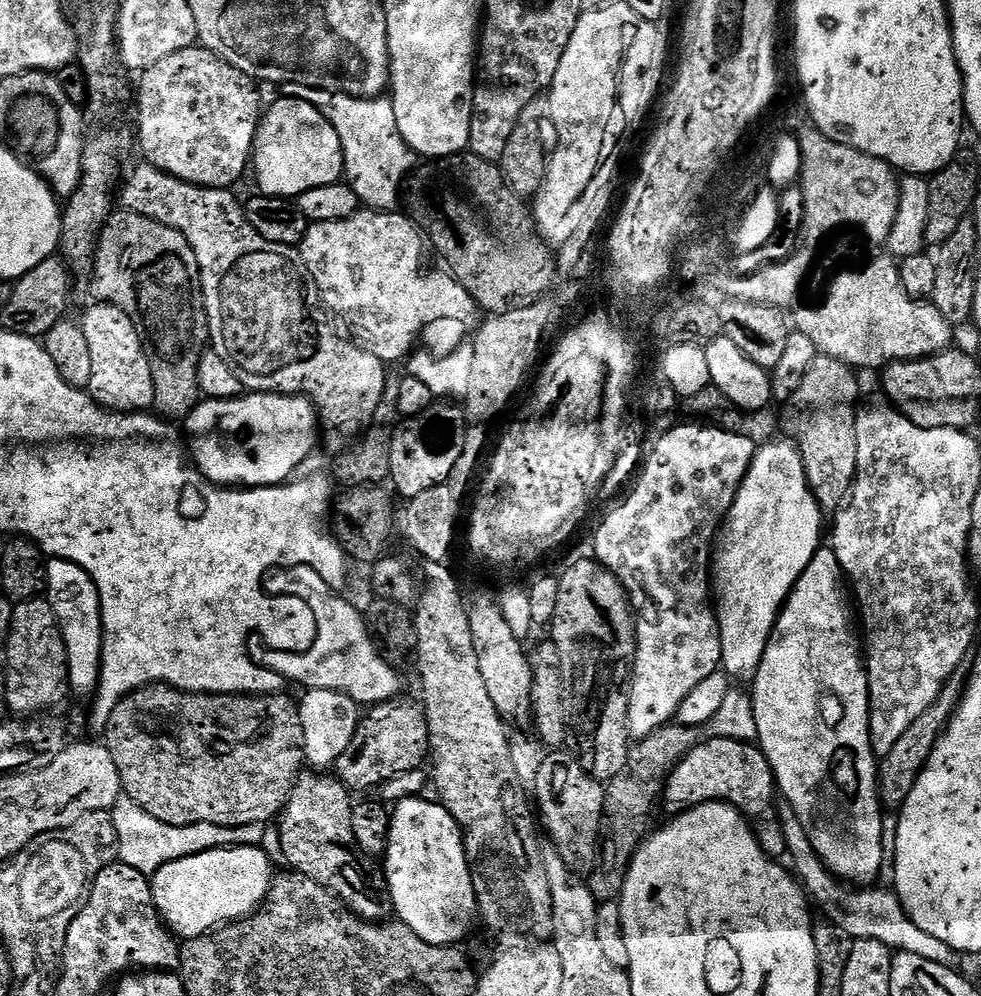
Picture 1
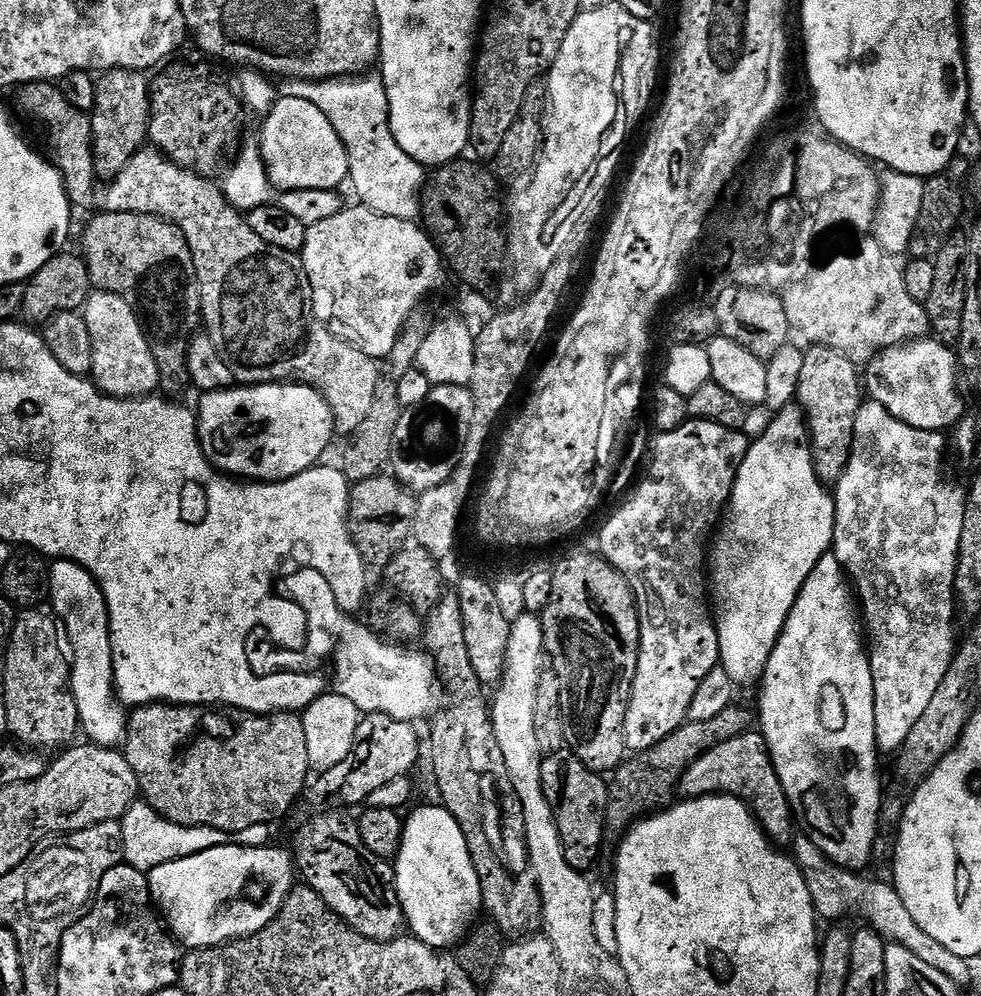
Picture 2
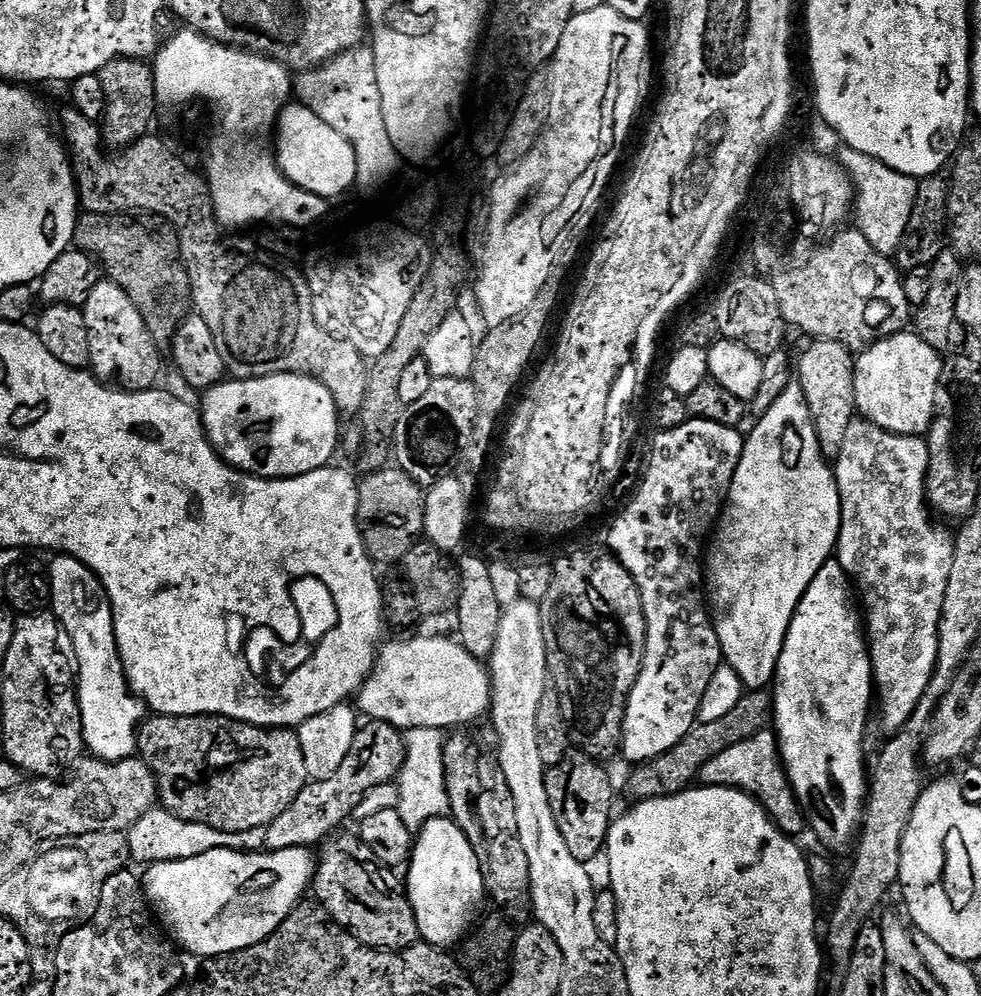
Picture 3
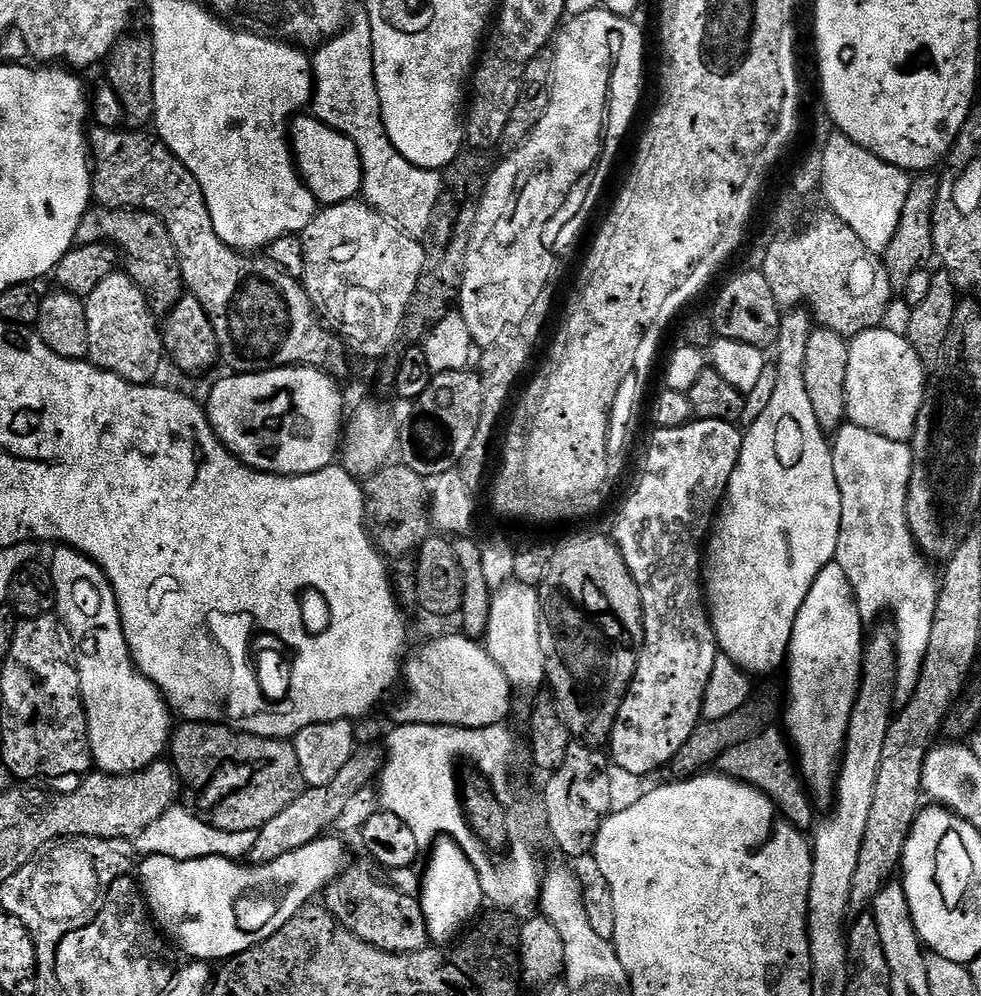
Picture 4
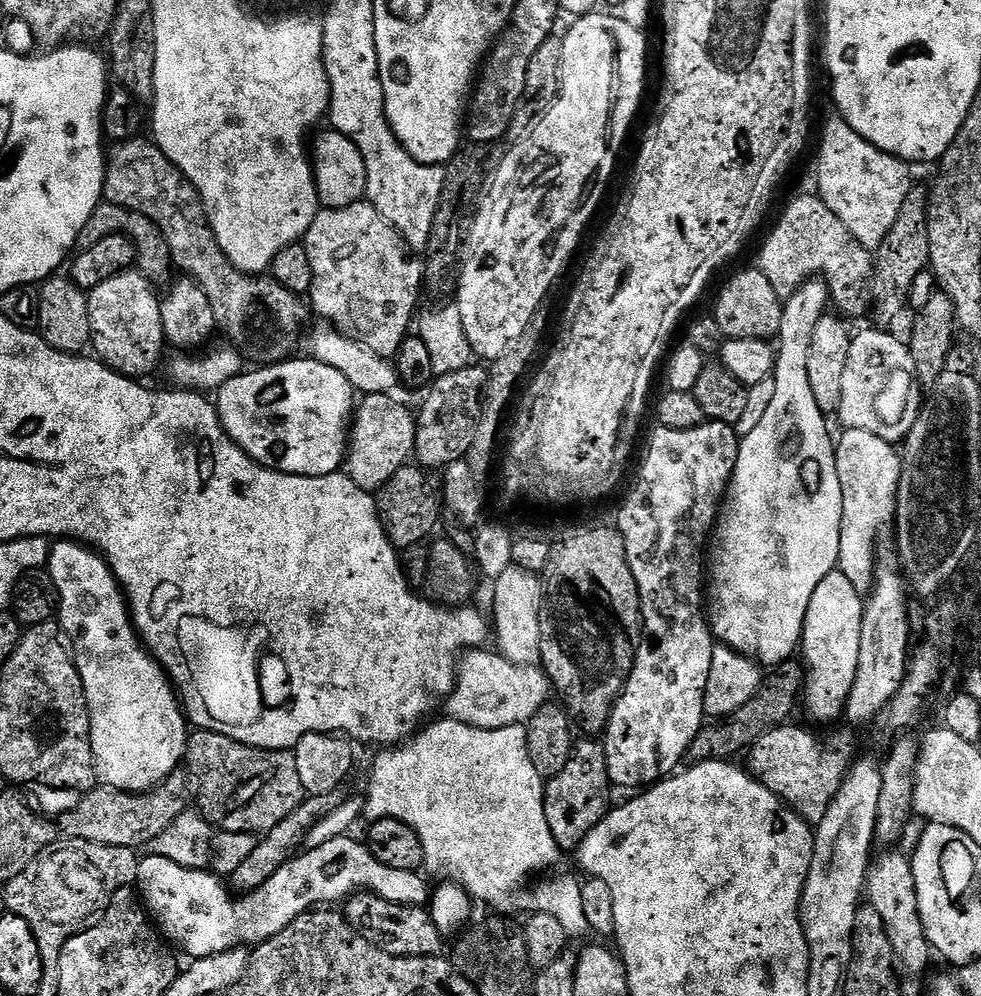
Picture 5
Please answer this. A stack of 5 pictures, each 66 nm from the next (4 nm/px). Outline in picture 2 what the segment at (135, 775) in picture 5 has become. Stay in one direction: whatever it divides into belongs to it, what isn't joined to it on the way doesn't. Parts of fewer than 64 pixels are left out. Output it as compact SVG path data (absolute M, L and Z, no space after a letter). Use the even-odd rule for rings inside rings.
M56 560L48 573L51 611L63 624L72 647L70 687L76 700L80 727L91 743L102 748L119 745L124 739L126 712L116 699L114 662L108 632L108 603L98 582L73 560ZM124 711L124 712L123 712Z

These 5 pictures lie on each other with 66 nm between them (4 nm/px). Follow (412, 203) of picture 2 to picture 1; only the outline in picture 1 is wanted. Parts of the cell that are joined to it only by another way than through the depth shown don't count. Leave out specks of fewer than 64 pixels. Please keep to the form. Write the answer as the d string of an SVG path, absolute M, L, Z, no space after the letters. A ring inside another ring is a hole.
M286 84L283 95L290 100L310 102L334 126L342 142L344 176L347 187L354 190L361 205L368 210L392 210L402 200L402 189L418 164L418 157L409 148L398 130L394 106L388 98L347 96L341 92L327 92L321 88Z

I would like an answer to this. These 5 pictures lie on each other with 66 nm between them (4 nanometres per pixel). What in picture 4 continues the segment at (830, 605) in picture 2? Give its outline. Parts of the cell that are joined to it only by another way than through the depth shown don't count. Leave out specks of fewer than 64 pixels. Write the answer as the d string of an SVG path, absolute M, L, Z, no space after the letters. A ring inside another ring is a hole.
M835 562L827 564L822 570L822 574L818 574L818 578L814 578L814 586L810 590L810 594L806 594L806 602L802 602L802 610L798 610L798 618L794 622L792 641L788 647L788 659L786 661L786 673L788 672L788 700L786 696L786 711L782 716L782 720L788 723L786 735L794 749L795 755L798 757L798 767L806 781L806 787L817 801L831 801L834 793L837 791L838 777L842 767L842 757L846 751L848 724L851 722L852 711L856 705L856 695L860 692L860 681L864 674L864 653L866 651L864 627L866 627L866 621L860 614L860 607L856 605L856 592L852 588L850 578L846 578L846 570L842 570L842 566Z

